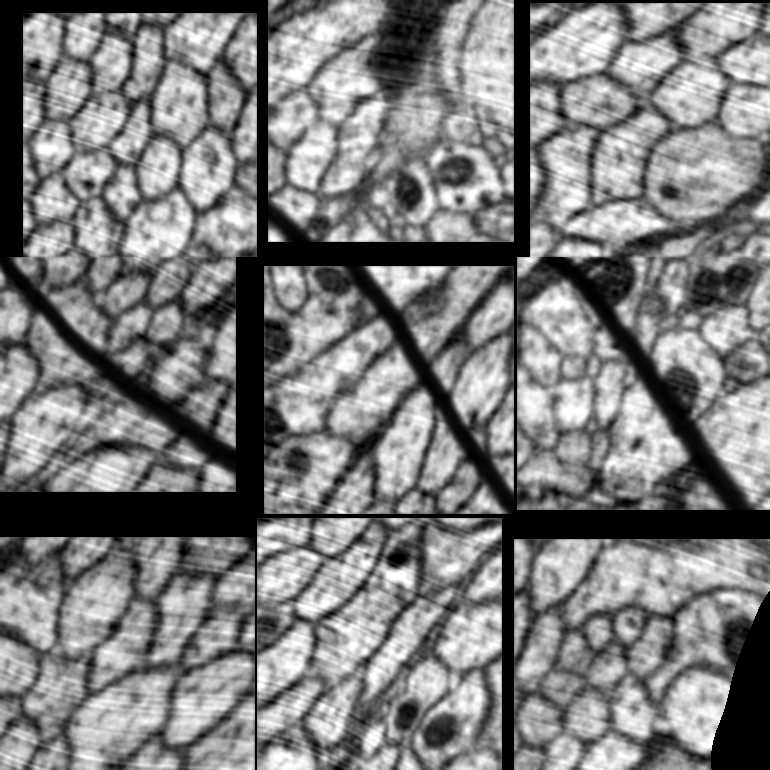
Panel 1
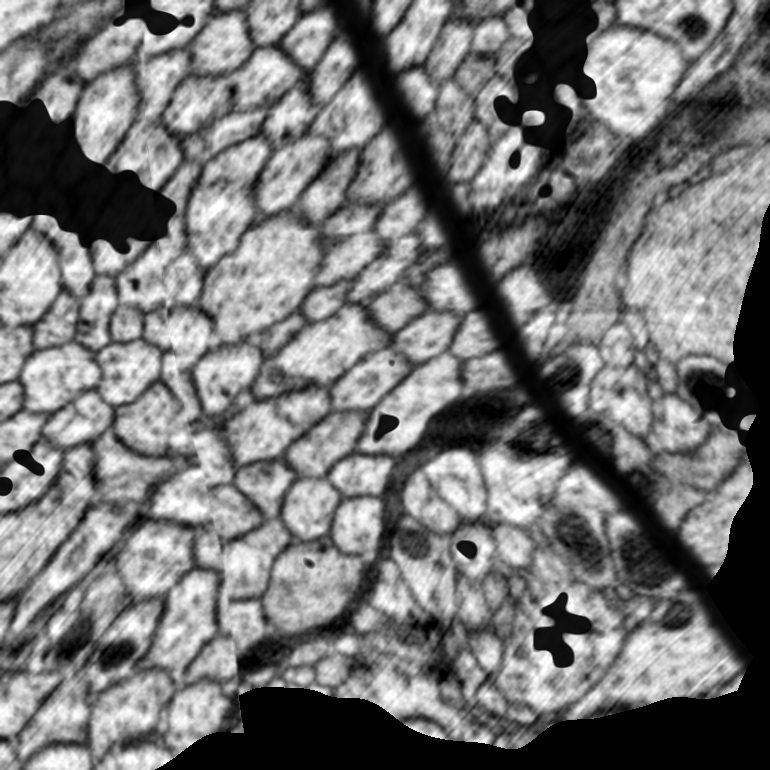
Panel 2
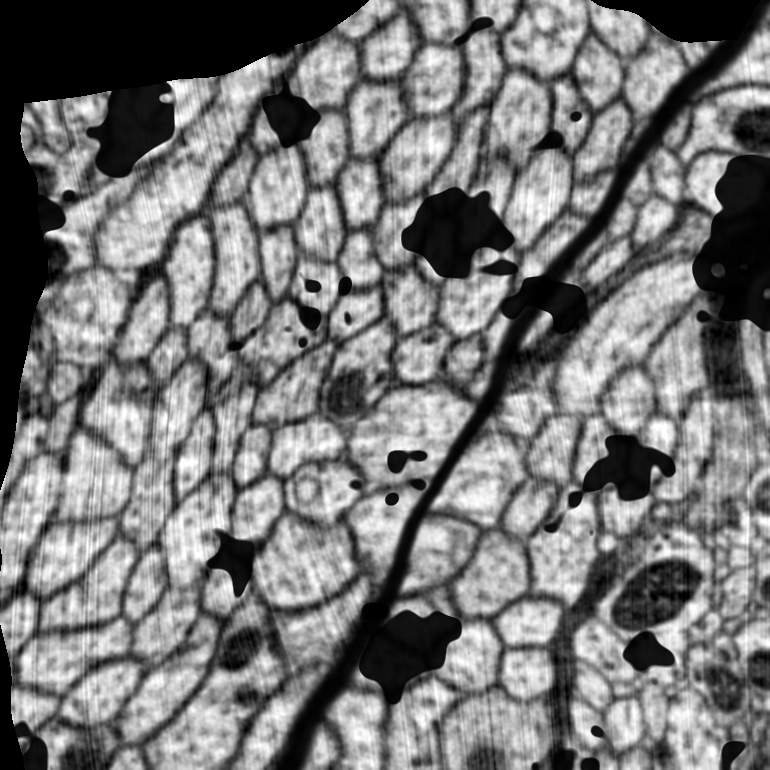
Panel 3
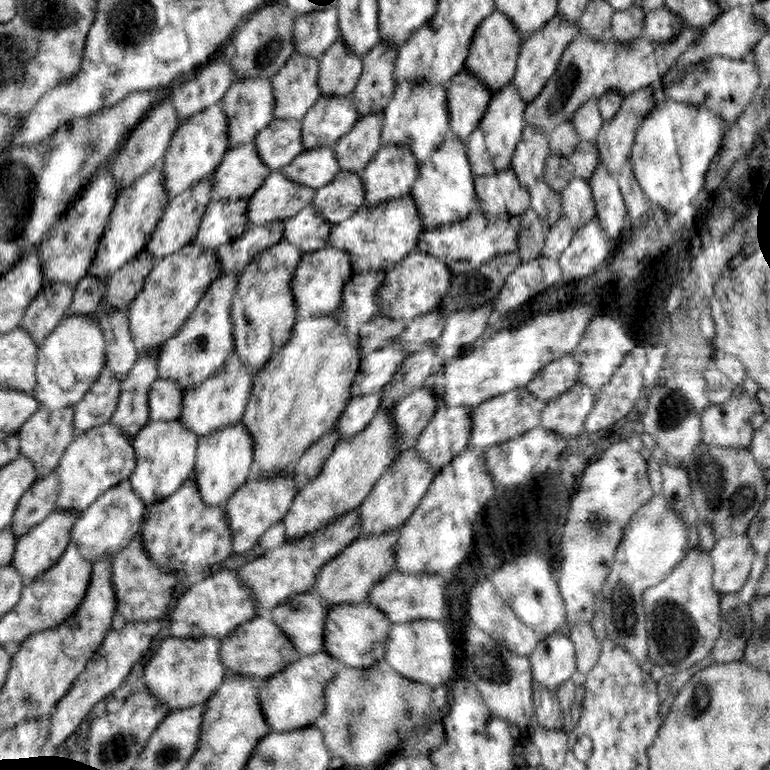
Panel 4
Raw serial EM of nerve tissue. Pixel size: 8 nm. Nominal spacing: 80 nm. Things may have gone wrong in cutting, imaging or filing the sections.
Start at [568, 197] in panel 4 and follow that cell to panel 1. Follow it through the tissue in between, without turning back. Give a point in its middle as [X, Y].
[587, 719]

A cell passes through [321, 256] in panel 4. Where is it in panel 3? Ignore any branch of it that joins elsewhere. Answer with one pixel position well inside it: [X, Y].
[419, 358]

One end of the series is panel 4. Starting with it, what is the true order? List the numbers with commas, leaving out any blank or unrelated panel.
4, 2, 1, 3

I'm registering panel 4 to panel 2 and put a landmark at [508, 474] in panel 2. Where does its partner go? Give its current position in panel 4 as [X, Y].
[576, 580]

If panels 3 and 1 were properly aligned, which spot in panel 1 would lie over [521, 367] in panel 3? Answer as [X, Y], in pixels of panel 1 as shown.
[203, 311]

